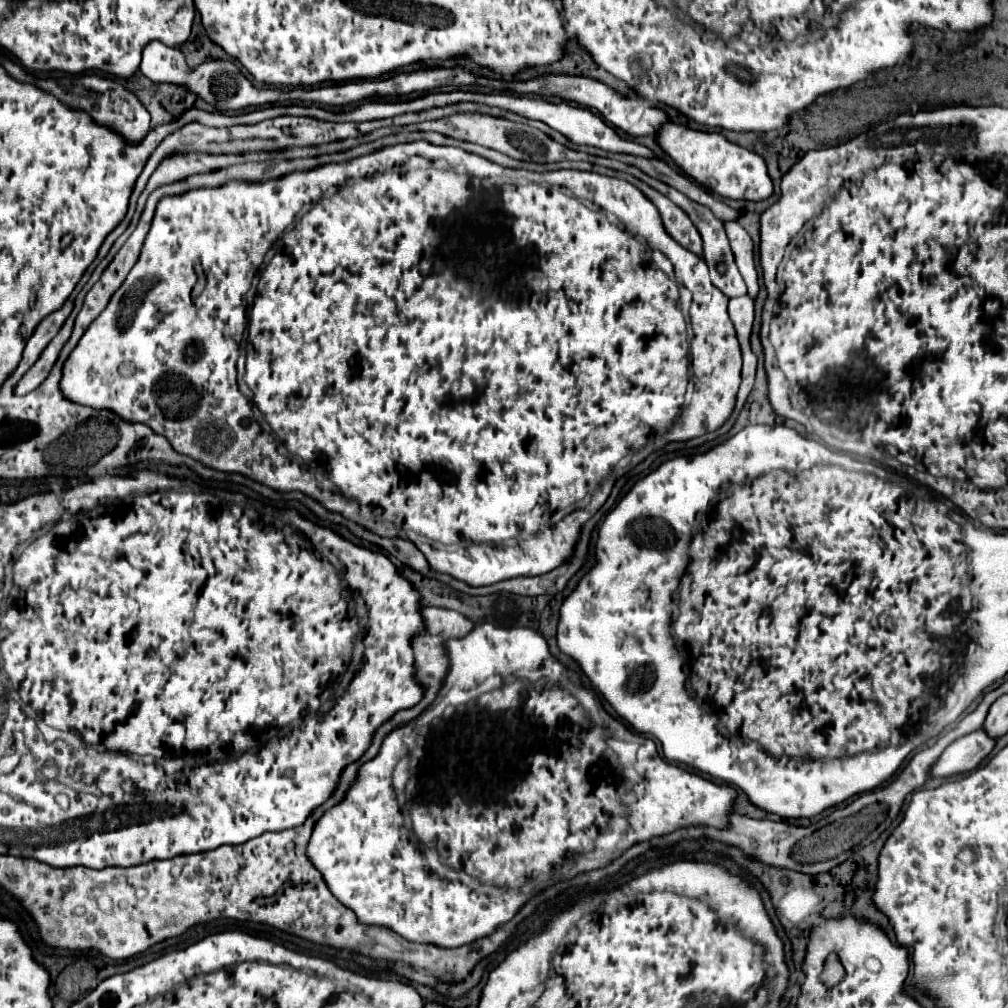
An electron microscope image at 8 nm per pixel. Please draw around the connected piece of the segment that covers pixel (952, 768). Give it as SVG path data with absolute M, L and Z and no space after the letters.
M976 730L954 740L942 754L940 760L930 768L930 778L950 778L974 770L994 748L994 740L984 732Z

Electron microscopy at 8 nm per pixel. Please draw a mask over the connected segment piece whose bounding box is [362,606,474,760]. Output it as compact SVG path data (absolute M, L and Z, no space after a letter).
M426 606L426 608L422 608L420 612L422 612L422 620L424 620L424 630L420 630L420 632L412 638L412 648L414 648L414 658L416 658L416 660L414 660L414 680L424 688L424 696L422 696L422 700L420 700L420 704L416 704L416 706L412 706L412 708L408 708L408 710L398 710L388 722L384 722L384 724L374 732L368 750L362 754L362 760L370 760L370 758L378 752L378 748L380 748L384 736L386 736L392 728L396 728L396 726L400 726L400 724L404 724L404 722L414 720L420 712L424 712L424 710L434 702L434 698L436 698L436 694L438 694L438 690L440 690L440 686L442 686L442 678L444 678L444 674L448 672L448 656L446 656L444 642L446 642L448 638L460 638L460 636L464 636L464 632L470 632L470 628L474 626L466 616L462 616L462 614L456 612L456 610Z

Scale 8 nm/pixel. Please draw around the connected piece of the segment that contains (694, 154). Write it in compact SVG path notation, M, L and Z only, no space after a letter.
M666 122L654 134L658 146L698 184L714 194L734 200L764 200L772 196L772 180L768 176L764 160L734 142L728 142L722 134L700 132L680 124Z

